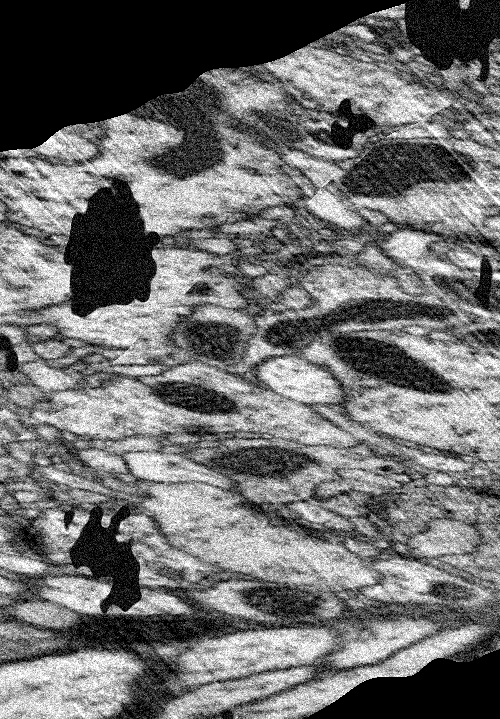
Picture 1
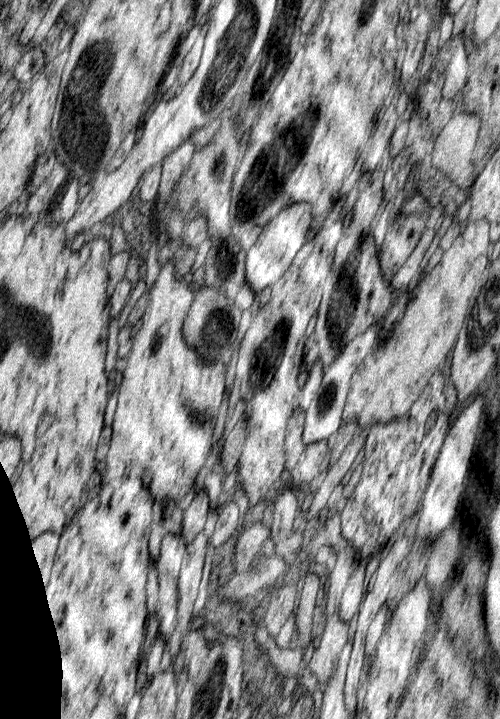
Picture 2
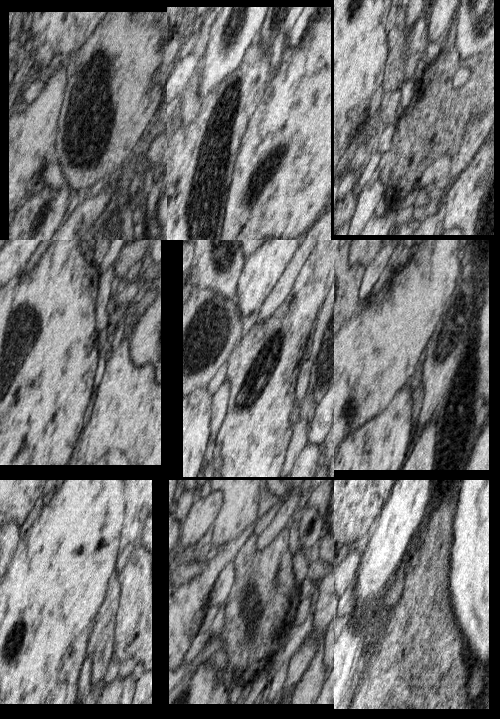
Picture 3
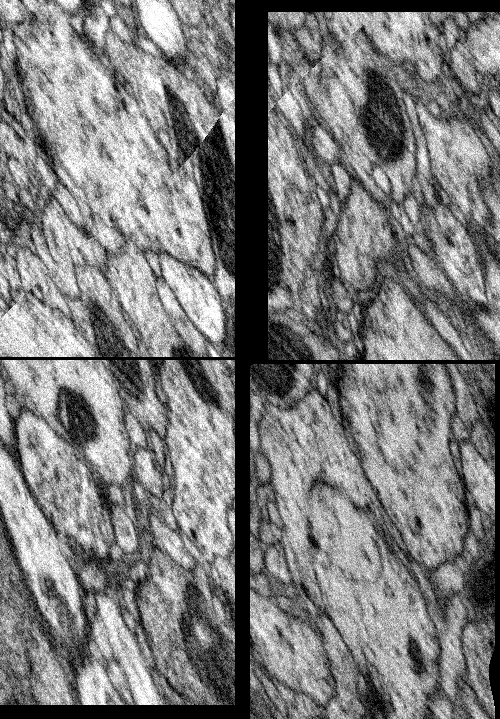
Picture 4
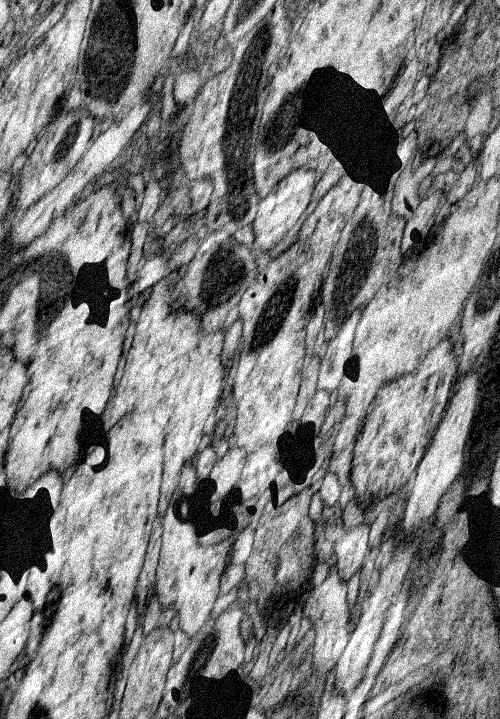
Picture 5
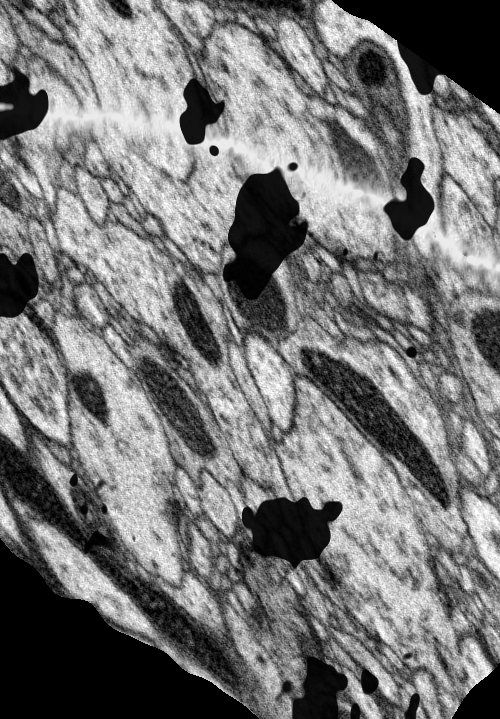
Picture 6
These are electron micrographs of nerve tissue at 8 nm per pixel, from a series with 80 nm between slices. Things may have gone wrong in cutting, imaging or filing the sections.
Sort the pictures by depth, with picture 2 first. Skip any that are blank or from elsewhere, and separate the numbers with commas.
2, 1, 5, 3, 6, 4

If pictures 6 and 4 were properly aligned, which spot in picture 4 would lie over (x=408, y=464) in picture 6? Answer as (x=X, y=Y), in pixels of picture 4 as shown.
(x=183, y=150)

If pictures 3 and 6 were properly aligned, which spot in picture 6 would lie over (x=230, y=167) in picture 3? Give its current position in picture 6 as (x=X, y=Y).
(x=374, y=434)

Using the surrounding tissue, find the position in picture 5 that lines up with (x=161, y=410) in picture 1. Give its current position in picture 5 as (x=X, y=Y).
(x=276, y=346)

